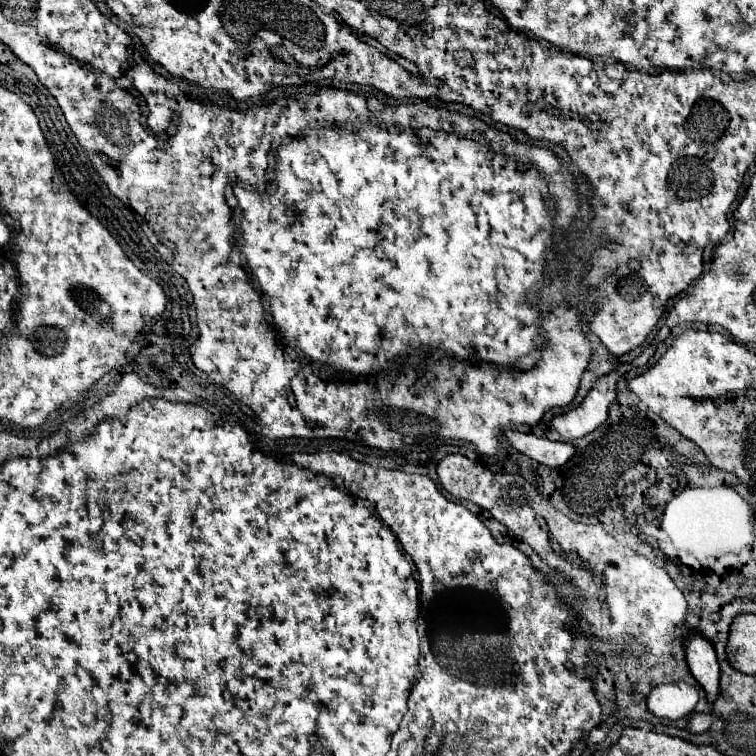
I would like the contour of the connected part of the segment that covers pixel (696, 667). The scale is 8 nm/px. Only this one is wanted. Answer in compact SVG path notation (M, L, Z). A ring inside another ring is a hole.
M691 631L685 639L685 657L687 665L697 679L697 683L705 689L709 701L715 701L719 695L719 663L715 649L711 647L709 639L703 639L703 635Z

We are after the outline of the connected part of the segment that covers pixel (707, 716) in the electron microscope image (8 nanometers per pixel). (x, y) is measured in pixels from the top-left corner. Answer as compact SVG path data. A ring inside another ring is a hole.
M691 713L689 731L691 733L705 733L711 727L711 713Z

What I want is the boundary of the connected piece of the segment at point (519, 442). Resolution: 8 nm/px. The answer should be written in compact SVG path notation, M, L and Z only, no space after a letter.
M507 431L505 437L513 449L517 449L519 453L523 453L523 455L527 455L527 457L531 457L547 467L561 467L575 453L575 447L569 443L549 441L549 439L537 437L533 433Z

